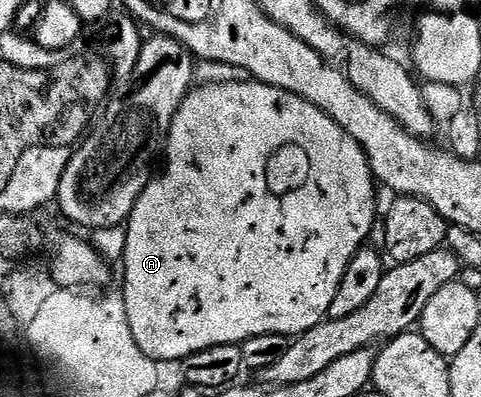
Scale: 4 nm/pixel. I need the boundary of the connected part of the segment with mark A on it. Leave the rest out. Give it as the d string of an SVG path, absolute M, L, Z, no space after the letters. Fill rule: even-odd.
M247 83L251 84L207 84L204 88L192 87L187 97L183 99L183 105L177 110L174 118L171 119L171 131L165 137L167 169L164 170L163 176L156 175L143 189L143 193L139 195L133 206L131 217L125 222L127 241L123 244L123 288L121 287L121 295L125 302L125 314L129 318L129 330L133 330L133 338L137 342L137 346L141 346L141 350L150 360L181 362L187 356L197 354L201 350L209 350L209 346L242 345L243 341L249 338L257 338L257 334L281 334L288 338L294 338L303 335L304 332L313 330L313 326L317 326L322 320L328 319L329 306L333 306L333 298L337 298L337 290L341 286L339 266L345 266L341 262L350 262L359 253L359 250L353 250L345 244L356 244L359 248L364 247L368 243L367 235L370 234L371 227L375 224L375 188L377 189L377 181L371 175L371 167L367 161L367 156L361 150L361 146L357 142L353 142L353 138L349 138L349 134L345 134L345 130L341 130L341 126L337 126L337 122L333 122L333 118L329 118L321 110L317 110L317 106L305 102L297 94L275 88L272 84Z

